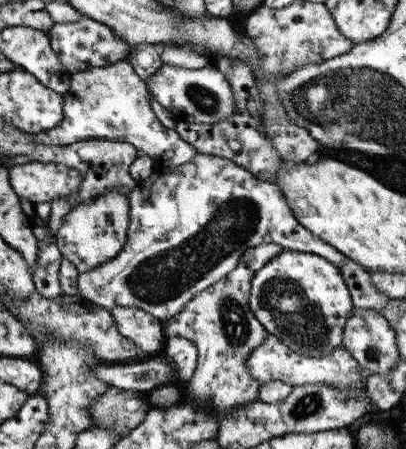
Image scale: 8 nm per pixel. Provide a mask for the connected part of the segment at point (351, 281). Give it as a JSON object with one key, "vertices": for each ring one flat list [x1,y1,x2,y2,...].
{"vertices":[[347,259,340,269,349,290,352,291,355,308,374,309,381,312,390,302,387,295,371,283,371,273,362,265]]}

